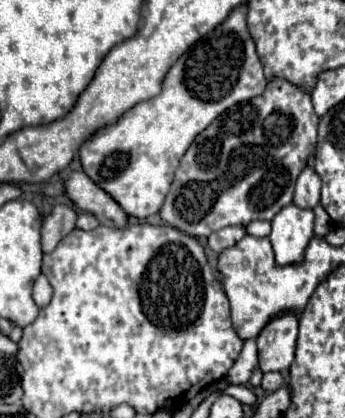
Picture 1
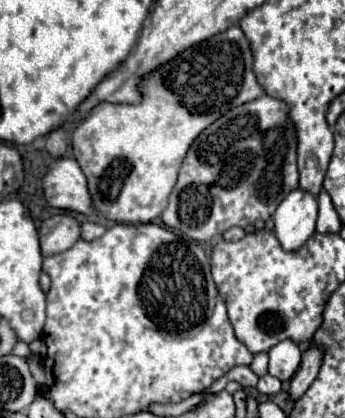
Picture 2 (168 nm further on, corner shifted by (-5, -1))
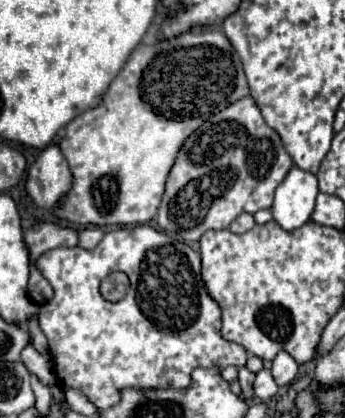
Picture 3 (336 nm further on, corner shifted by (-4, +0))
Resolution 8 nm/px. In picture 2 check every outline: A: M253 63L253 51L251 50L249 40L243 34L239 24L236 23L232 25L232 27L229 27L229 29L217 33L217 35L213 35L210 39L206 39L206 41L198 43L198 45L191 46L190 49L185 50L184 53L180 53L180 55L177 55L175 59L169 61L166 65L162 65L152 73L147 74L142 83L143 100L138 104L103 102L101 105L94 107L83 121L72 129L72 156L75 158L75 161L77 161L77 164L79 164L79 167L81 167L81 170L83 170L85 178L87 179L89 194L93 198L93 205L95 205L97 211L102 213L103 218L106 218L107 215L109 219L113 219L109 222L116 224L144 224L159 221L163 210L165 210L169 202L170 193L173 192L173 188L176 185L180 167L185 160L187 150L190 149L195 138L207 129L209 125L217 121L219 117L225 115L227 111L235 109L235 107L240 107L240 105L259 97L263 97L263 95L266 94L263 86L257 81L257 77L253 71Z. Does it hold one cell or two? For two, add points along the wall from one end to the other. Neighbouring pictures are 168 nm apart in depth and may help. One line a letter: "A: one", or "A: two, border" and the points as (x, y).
A: one

